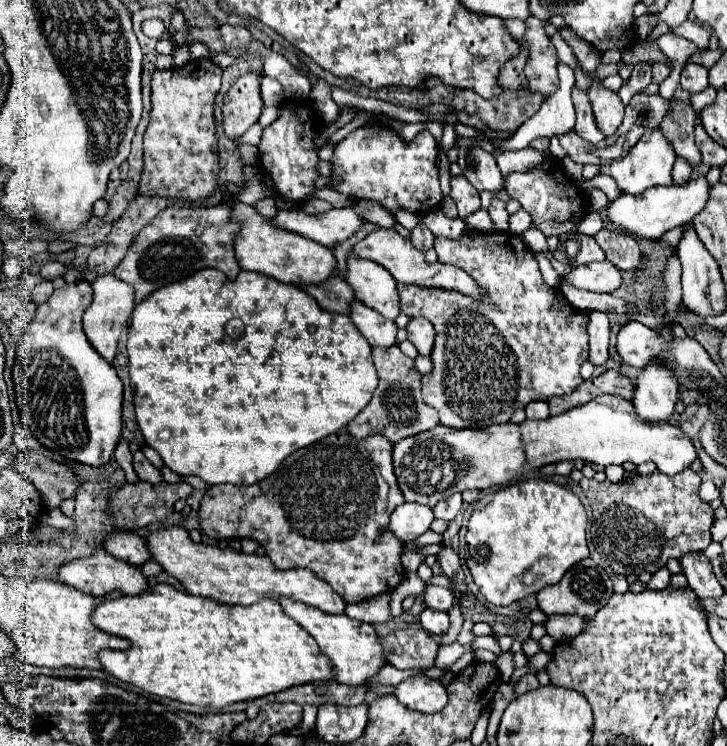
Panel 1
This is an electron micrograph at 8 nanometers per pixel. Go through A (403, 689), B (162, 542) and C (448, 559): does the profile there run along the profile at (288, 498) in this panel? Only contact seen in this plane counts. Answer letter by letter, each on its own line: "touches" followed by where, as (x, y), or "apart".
A: apart
B: touches (308, 570)
C: apart

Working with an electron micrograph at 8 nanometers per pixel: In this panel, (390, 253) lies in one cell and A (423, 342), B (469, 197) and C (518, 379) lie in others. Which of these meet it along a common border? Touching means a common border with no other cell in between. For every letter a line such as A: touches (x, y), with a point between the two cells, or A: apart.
A: apart
B: apart
C: touches (454, 290)

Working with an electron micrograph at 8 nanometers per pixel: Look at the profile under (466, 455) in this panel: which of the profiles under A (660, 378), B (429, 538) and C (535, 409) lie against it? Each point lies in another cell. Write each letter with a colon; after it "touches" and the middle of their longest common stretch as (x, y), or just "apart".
A: touches (642, 418)
B: apart
C: touches (538, 419)

